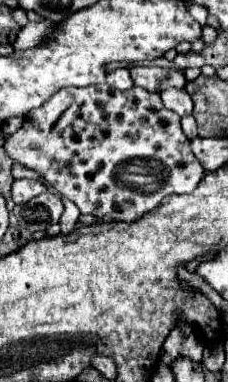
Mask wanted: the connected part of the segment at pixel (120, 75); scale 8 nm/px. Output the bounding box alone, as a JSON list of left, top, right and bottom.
[108,70,132,90]

